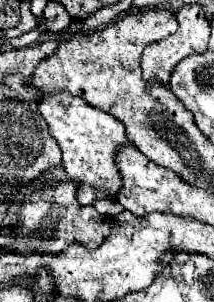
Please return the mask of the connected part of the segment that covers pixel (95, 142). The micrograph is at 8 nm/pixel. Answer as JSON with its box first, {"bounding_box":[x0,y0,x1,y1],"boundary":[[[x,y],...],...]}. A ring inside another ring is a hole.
{"bounding_box":[39,91,127,205],"boundary":[[[59,91],[59,93],[41,93],[39,111],[49,125],[51,137],[59,143],[63,153],[63,167],[71,181],[79,183],[77,201],[81,205],[91,205],[97,199],[115,197],[121,187],[121,175],[115,167],[115,153],[121,143],[127,143],[123,125],[107,115],[105,111],[87,105],[83,99]]]}

